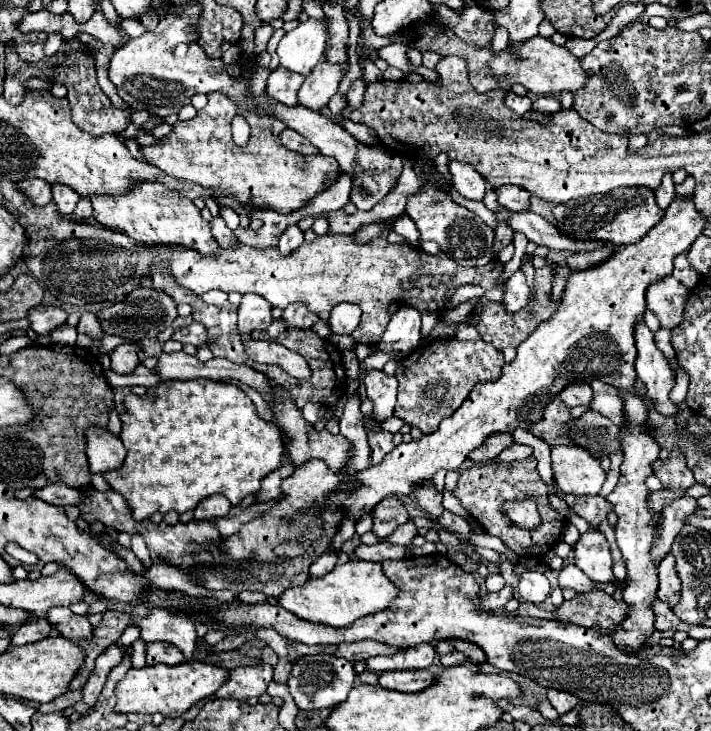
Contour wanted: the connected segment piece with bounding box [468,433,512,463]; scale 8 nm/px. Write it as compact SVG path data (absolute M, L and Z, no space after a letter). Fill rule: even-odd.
M494 433L492 437L488 437L484 441L484 445L480 445L478 449L474 449L468 457L476 463L482 463L482 461L492 461L500 455L500 451L504 451L506 447L512 445L512 435L510 433Z

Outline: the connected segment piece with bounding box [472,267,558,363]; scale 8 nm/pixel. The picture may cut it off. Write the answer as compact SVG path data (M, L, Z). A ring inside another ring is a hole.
M548 267L536 269L536 299L530 301L520 313L508 315L502 303L492 303L492 301L486 301L484 297L478 301L478 307L472 311L472 315L480 319L480 325L478 325L476 329L482 333L482 339L484 339L486 343L492 343L498 351L502 351L506 363L514 361L516 349L518 349L518 345L528 337L528 333L532 333L532 329L536 329L536 325L538 325L540 321L546 321L546 319L552 317L552 313L556 311L558 303L552 303L552 299L550 299L550 291L552 291L550 279L552 279L552 271L550 271Z

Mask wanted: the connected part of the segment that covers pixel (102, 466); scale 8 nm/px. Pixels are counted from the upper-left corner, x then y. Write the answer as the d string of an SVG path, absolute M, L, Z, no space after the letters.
M88 429L86 455L90 463L90 473L106 473L122 465L126 449L122 441L108 429Z

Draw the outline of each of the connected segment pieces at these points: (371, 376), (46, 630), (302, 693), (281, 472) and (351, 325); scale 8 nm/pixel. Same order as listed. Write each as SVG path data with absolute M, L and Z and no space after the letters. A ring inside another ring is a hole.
M368 371L364 377L366 393L374 401L374 417L384 421L394 413L396 405L396 387L398 381L394 375L386 375L384 371Z
M34 615L16 629L16 633L12 637L12 645L28 645L28 643L48 637L50 633L52 633L52 625L48 623L48 619Z
M334 655L300 657L294 663L292 675L288 679L290 695L294 697L298 709L304 709L304 711L340 705L342 701L346 701L352 685L354 685L354 667L352 667L352 663L344 661L340 657L334 657Z
M284 451L284 457L282 457L282 465L280 465L280 469L272 471L272 473L262 481L262 489L256 493L258 503L260 503L260 501L272 501L272 499L278 499L278 497L280 497L280 493L282 493L282 489L280 489L282 479L290 477L292 467L294 467L294 465L292 465L288 453Z
M352 303L336 305L332 309L332 313L330 313L330 319L328 319L332 333L338 333L338 335L346 333L346 335L350 335L360 323L360 315L362 315L360 309L356 305L352 305Z

